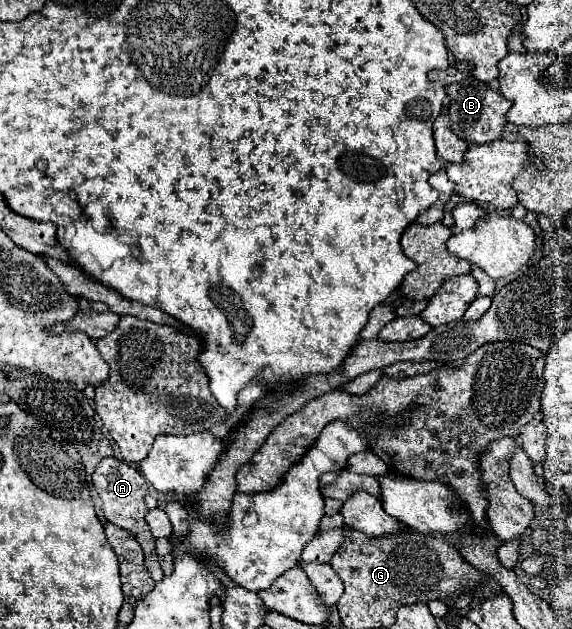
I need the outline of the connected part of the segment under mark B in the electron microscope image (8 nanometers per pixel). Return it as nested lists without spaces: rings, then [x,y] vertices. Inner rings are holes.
[[[472,77],[460,83],[448,85],[446,93],[448,95],[444,101],[444,109],[450,117],[450,129],[454,131],[454,135],[458,135],[466,143],[476,143],[476,145],[484,145],[500,139],[502,129],[508,125],[504,115],[512,107],[512,103],[504,95],[500,95],[498,91],[492,91],[486,83],[480,83],[478,79],[472,79]]]

